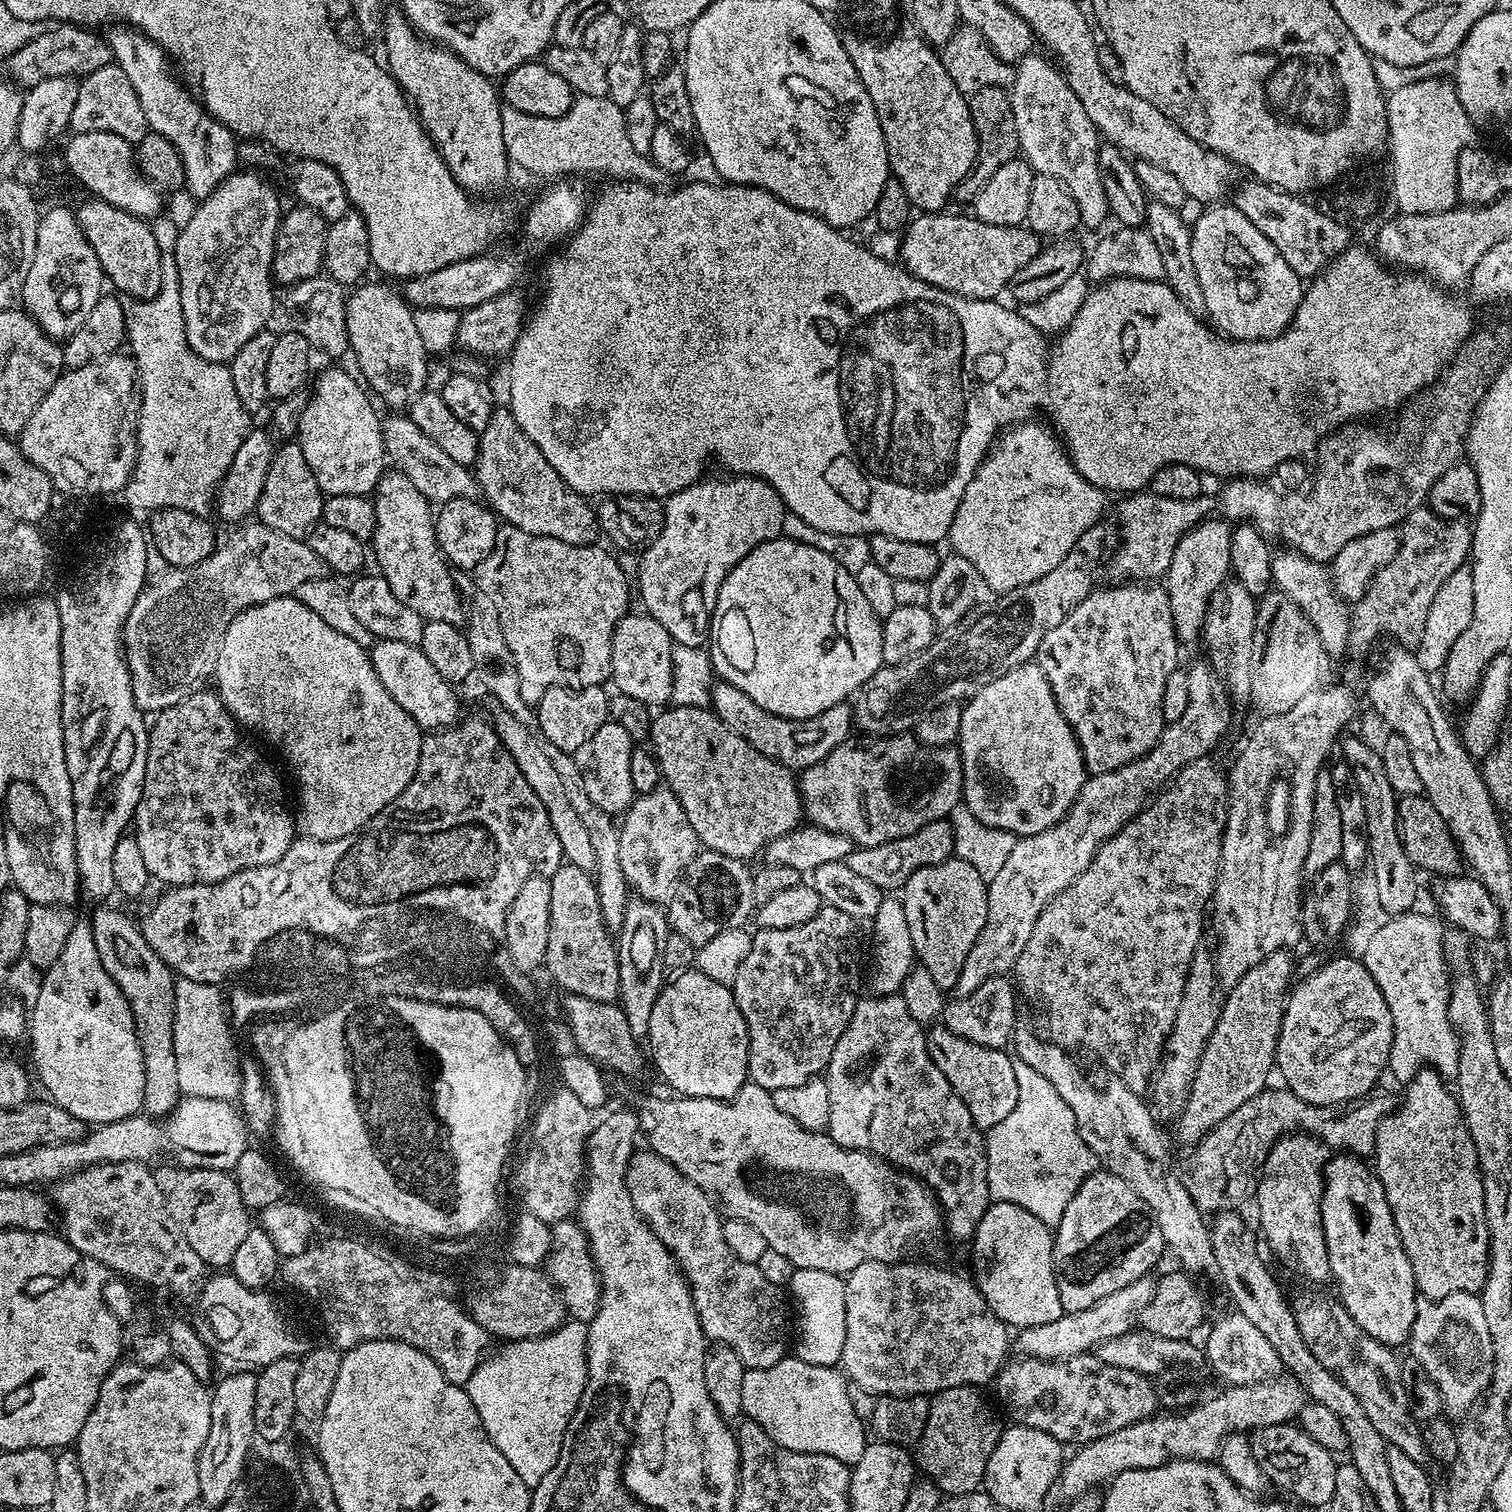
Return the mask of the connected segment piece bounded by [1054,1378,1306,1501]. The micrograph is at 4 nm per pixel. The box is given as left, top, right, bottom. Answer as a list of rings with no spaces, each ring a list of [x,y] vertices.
[[[1273,1378],[1262,1384],[1233,1384],[1225,1387],[1225,1392],[1212,1396],[1209,1400],[1201,1399],[1191,1408],[1181,1411],[1179,1414],[1157,1414],[1148,1417],[1147,1420],[1139,1420],[1130,1426],[1122,1426],[1122,1430],[1114,1430],[1097,1440],[1091,1440],[1088,1444],[1081,1444],[1076,1452],[1067,1457],[1064,1467],[1060,1470],[1060,1477],[1056,1479],[1054,1488],[1064,1495],[1065,1501],[1073,1500],[1084,1492],[1091,1492],[1102,1480],[1111,1481],[1121,1472],[1131,1468],[1157,1468],[1168,1463],[1169,1460],[1206,1460],[1215,1461],[1220,1455],[1220,1444],[1233,1432],[1251,1433],[1255,1429],[1272,1427],[1275,1424],[1286,1424],[1295,1421],[1306,1403],[1306,1393],[1295,1379],[1280,1380]]]

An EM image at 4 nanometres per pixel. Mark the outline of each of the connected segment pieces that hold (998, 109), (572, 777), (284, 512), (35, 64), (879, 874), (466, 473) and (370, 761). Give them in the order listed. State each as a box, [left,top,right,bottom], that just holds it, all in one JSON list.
[[954,86,1020,202],[554,751,630,931],[255,442,326,537],[10,22,113,89],[844,819,956,890],[382,414,481,505],[214,595,422,840]]

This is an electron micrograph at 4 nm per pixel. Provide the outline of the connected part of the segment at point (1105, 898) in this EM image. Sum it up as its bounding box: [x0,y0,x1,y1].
[1014,758,1228,1094]

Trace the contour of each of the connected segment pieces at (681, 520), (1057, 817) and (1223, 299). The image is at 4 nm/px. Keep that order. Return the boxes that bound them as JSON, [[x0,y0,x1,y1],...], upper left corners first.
[[634,475,786,648],[958,662,1086,838],[1190,203,1304,340]]

